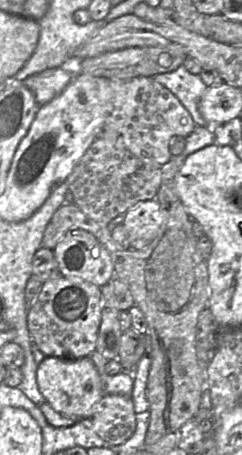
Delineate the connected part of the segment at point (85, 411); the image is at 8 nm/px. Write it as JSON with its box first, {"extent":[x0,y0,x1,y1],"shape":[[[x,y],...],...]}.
{"extent":[37,356,105,419],"shape":[[[90,356],[82,358],[45,357],[37,367],[37,384],[45,401],[58,413],[72,419],[90,418],[94,406],[105,395],[100,375]]]}

